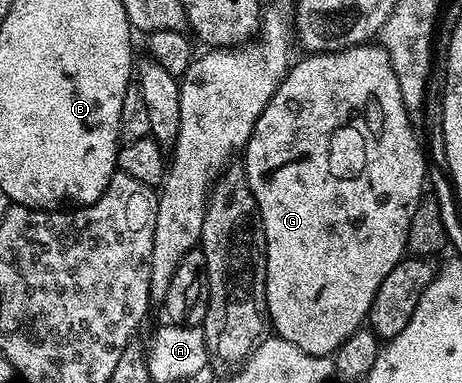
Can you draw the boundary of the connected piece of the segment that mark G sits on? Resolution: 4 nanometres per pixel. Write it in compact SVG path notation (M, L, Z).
M365 43L362 45L351 45L348 49L340 49L337 53L313 53L304 55L300 62L293 64L287 75L281 81L280 86L274 91L274 95L270 99L270 103L266 103L266 107L262 111L262 115L258 119L258 123L254 123L252 134L248 140L248 144L243 146L244 162L242 168L244 177L248 181L248 190L252 192L256 200L256 207L260 214L260 228L264 231L264 290L266 291L266 317L274 328L275 336L286 339L290 343L294 343L294 347L298 347L302 351L306 351L315 357L327 357L335 354L336 348L346 339L350 339L350 335L354 335L354 331L361 328L368 320L368 312L374 303L374 295L378 295L378 287L382 283L382 279L386 279L386 275L390 275L390 271L405 256L408 248L408 232L410 231L410 223L414 219L414 211L418 207L421 197L425 196L424 176L428 173L428 165L424 162L424 149L420 146L420 141L416 138L416 133L412 130L413 118L410 116L408 109L404 106L402 99L402 87L398 87L398 75L394 75L394 67L388 58L388 52L376 43Z

